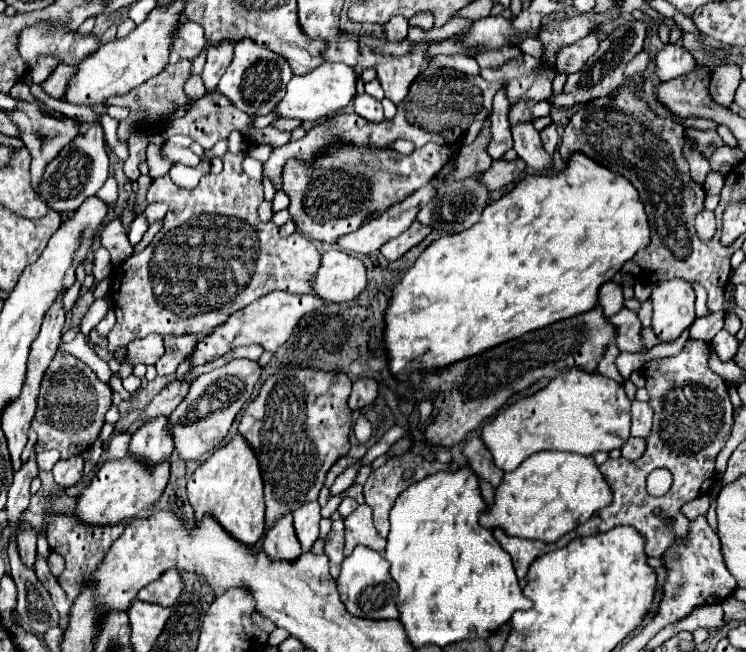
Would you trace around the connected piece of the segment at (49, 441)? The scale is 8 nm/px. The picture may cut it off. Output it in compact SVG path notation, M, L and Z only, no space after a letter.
M57 352L43 376L37 400L37 414L31 424L31 428L39 436L35 450L43 452L55 448L61 452L61 458L85 452L97 440L109 406L111 388L103 384L87 364L83 364L71 354Z

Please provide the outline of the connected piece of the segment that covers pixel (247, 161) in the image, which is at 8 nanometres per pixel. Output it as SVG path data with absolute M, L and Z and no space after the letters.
M247 155L242 162L242 167L250 178L262 180L263 164L261 162L254 160Z

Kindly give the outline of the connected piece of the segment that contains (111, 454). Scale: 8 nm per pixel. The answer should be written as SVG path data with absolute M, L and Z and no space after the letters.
M129 432L119 434L119 438L111 438L111 442L107 444L107 456L101 456L99 458L99 464L107 462L107 460L125 458L127 456L127 444L129 444L129 440L131 440L131 434Z

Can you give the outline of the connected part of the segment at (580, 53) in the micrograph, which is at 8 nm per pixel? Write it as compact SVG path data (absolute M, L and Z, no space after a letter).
M589 34L583 40L579 40L579 44L571 44L571 48L563 48L563 52L559 52L559 64L557 70L559 72L579 72L579 68L583 68L583 64L587 62L587 58L597 50L597 34Z

